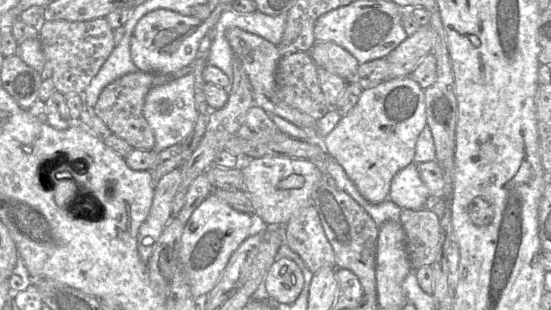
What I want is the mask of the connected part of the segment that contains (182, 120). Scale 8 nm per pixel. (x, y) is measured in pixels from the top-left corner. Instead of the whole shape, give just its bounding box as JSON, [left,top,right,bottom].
[143,73,198,153]

